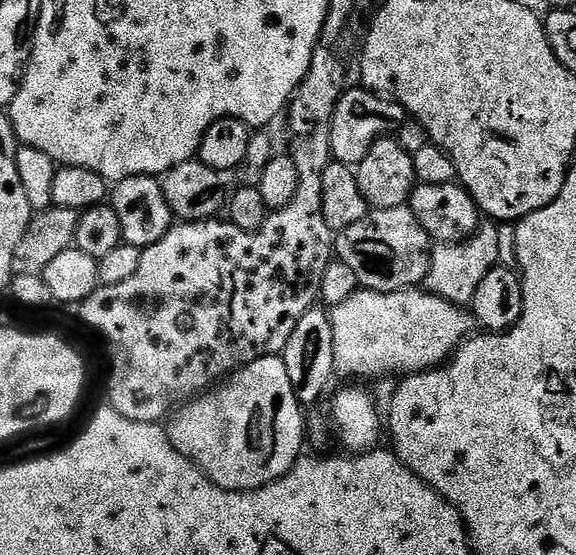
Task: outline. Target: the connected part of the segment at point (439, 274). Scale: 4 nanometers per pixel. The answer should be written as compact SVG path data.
M483 221L474 233L473 237L463 242L443 242L437 243L430 253L429 272L426 273L425 289L430 293L440 296L449 302L458 305L467 305L472 296L475 295L476 288L480 286L480 281L494 266L501 261L499 225L493 221Z

